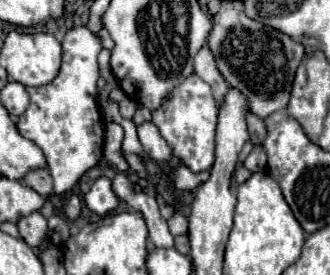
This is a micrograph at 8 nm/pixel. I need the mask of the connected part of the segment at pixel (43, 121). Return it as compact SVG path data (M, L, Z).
M72 27L62 39L62 69L54 81L42 87L28 87L30 107L18 117L18 131L44 149L50 173L58 173L52 193L70 191L78 179L92 169L102 157L102 115L98 107L96 81L100 77L98 53L102 51L100 39L86 27Z

